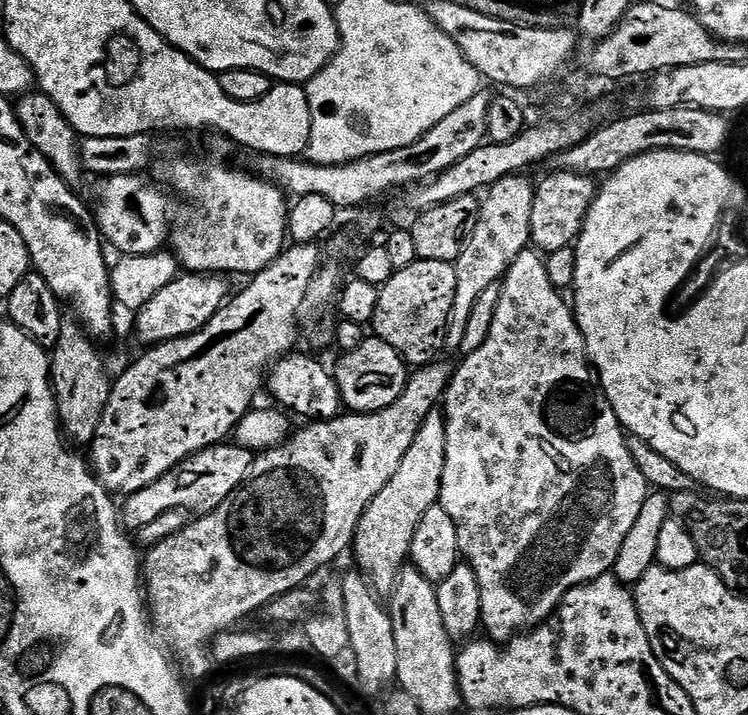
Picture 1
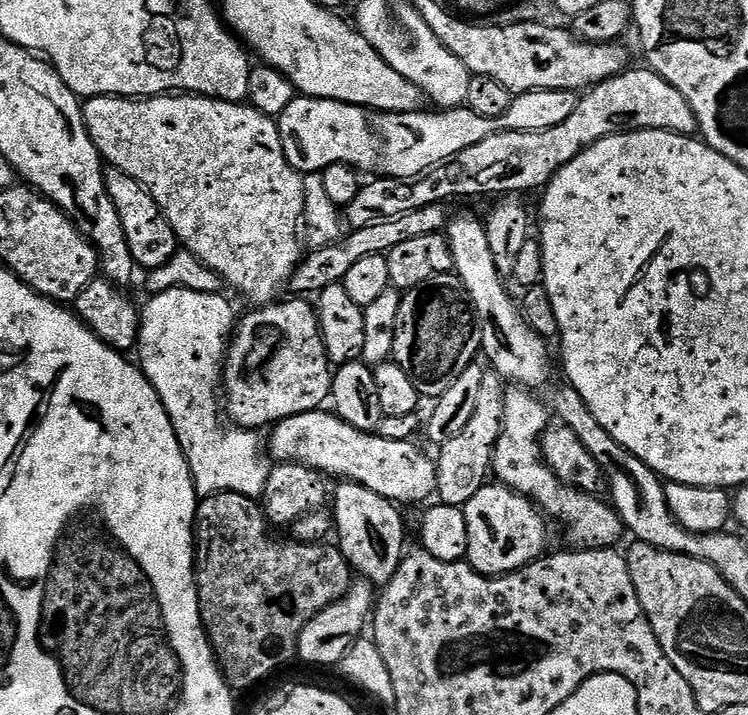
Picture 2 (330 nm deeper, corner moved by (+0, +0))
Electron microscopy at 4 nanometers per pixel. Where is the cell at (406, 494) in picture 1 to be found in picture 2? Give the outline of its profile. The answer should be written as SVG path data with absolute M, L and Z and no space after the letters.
M495 370L485 371L482 386L478 390L478 406L470 422L450 442L439 445L440 456L435 457L436 462L436 491L439 503L449 504L463 508L482 486L489 483L492 470L494 446L500 437L502 422L504 421L504 393L505 381Z

